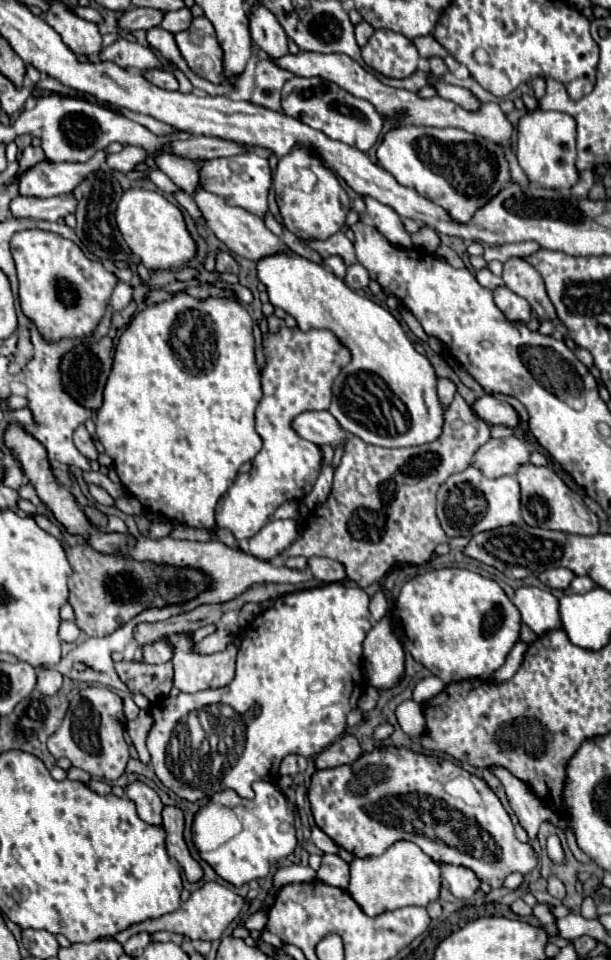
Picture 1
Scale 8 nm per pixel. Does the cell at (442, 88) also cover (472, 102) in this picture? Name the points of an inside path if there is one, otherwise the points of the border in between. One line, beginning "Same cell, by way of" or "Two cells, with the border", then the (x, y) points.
Same cell, by way of (457, 94)

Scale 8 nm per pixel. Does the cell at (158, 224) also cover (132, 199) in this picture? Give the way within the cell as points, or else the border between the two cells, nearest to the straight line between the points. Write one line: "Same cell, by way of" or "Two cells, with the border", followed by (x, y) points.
Same cell, by way of (156, 223)

